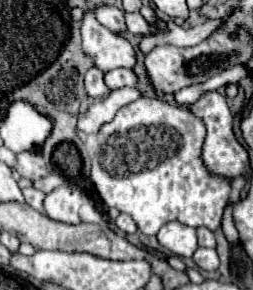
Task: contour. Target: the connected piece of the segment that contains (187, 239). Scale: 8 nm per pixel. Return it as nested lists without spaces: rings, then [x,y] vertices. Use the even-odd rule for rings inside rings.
[[[170,221],[166,223],[160,231],[158,231],[158,241],[162,247],[166,247],[168,251],[172,251],[178,257],[192,257],[192,253],[196,251],[196,231],[194,227],[182,225],[178,221]]]

